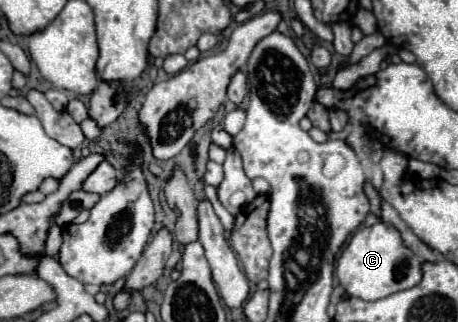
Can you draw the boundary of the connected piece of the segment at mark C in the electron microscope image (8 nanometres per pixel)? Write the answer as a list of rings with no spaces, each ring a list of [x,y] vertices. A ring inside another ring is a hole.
[[[379,221],[353,233],[349,245],[337,259],[337,279],[349,295],[363,301],[377,301],[391,293],[417,285],[417,281],[421,281],[421,265],[423,261],[411,249],[407,249],[401,233],[393,225]]]

